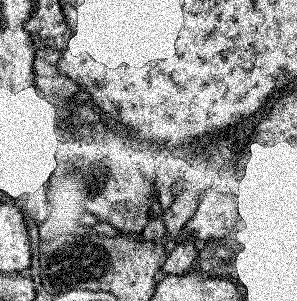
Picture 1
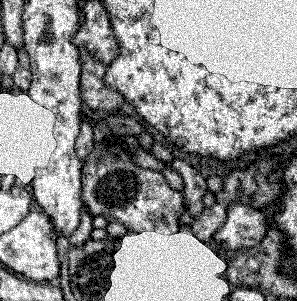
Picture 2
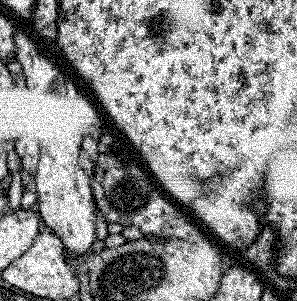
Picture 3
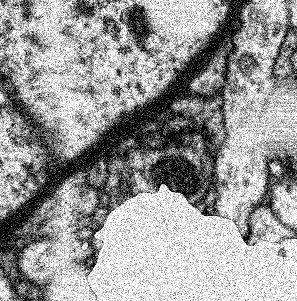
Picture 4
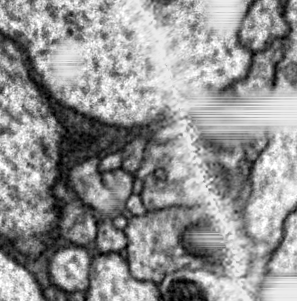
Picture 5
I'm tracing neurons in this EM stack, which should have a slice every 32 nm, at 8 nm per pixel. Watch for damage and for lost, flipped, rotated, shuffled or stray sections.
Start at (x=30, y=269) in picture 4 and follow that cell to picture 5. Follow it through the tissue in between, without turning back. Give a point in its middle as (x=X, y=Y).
(x=69, y=270)

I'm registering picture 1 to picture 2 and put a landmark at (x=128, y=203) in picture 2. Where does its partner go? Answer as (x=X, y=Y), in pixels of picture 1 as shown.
(x=98, y=194)

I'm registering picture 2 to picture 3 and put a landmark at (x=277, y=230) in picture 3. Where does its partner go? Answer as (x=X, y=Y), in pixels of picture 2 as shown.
(x=279, y=234)

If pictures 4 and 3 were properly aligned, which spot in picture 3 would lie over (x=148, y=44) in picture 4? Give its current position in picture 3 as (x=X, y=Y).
(x=154, y=48)

